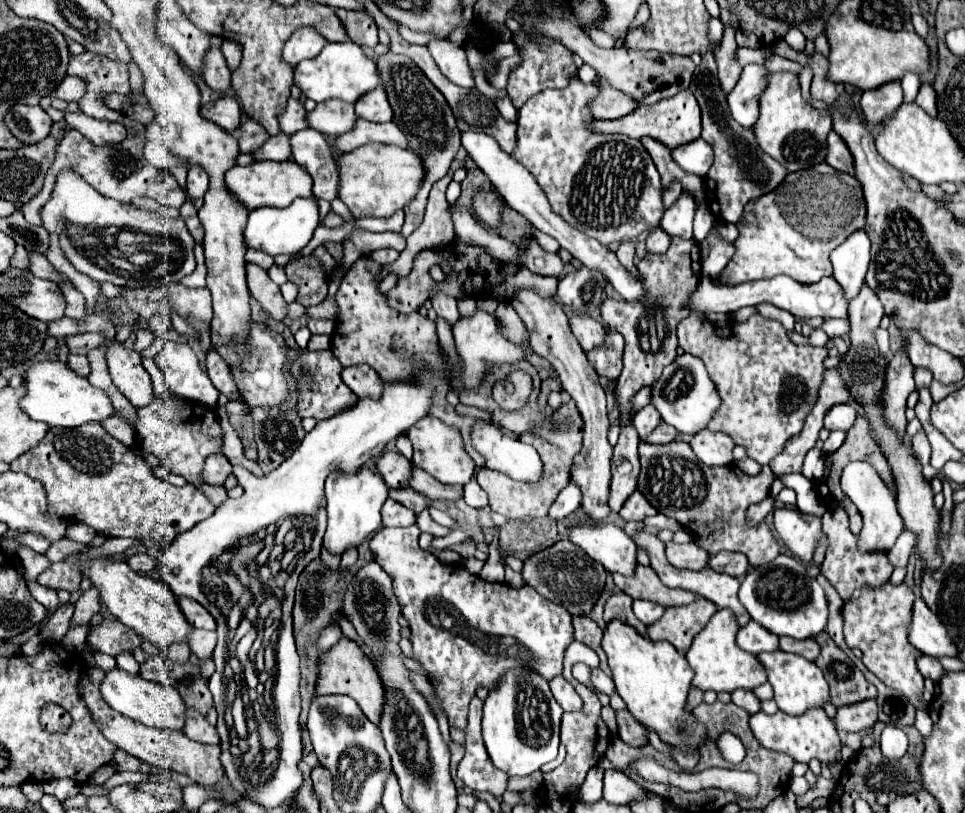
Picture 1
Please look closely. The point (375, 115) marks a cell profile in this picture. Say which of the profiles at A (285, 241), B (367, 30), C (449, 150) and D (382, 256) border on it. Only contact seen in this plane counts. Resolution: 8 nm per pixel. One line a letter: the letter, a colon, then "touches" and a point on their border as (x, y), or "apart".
A: apart
B: apart
C: touches (389, 101)
D: apart

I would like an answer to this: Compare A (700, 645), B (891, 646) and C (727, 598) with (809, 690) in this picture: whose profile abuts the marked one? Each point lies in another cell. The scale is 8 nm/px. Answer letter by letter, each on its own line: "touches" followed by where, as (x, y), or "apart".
A: touches (762, 666)
B: apart
C: apart

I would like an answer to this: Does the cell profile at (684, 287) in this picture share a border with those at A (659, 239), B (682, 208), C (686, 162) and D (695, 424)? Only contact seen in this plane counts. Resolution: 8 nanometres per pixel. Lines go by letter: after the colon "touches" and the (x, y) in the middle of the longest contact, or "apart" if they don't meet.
A: touches (664, 251)
B: touches (681, 238)
C: apart
D: touches (662, 370)

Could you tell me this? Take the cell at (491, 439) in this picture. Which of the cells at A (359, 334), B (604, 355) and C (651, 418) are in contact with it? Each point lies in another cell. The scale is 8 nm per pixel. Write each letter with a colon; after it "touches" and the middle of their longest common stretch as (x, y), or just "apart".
A: touches (475, 447)
B: apart
C: apart

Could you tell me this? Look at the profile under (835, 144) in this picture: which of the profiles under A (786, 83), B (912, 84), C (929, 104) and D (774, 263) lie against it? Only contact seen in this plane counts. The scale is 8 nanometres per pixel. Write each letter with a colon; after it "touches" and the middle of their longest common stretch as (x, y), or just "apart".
A: touches (825, 145)
B: apart
C: apart
D: touches (838, 169)

